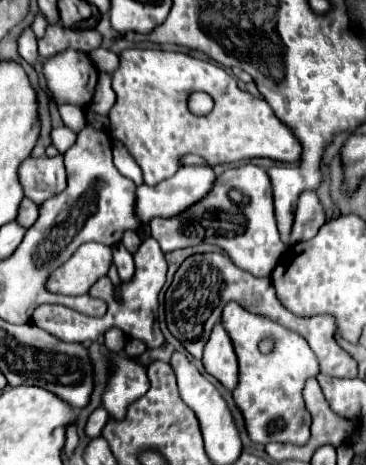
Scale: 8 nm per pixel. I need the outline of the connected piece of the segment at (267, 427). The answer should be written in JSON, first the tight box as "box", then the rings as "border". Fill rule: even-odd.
{"box":[221,301,319,445],"border":[[[235,301],[225,305],[221,323],[227,329],[239,359],[239,383],[233,389],[233,399],[243,411],[249,437],[255,443],[263,443],[263,445],[271,441],[305,445],[305,441],[309,441],[311,415],[305,409],[305,401],[301,393],[305,381],[309,377],[319,375],[319,363],[311,347],[305,343],[301,335],[285,329],[275,321],[269,321],[267,317],[245,311]],[[265,337],[275,339],[275,349],[269,355],[263,355],[257,347],[259,341]]]}

